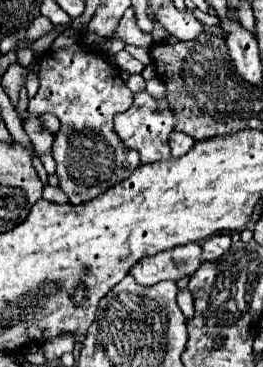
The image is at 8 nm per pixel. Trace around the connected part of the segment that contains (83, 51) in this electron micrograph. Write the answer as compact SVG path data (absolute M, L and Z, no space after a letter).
M82 42L72 48L50 50L44 54L38 76L40 90L30 100L28 110L52 112L62 124L52 146L58 188L74 206L94 200L106 192L106 188L122 182L140 166L140 154L130 152L114 130L114 116L130 108L132 92L120 78L120 72Z

